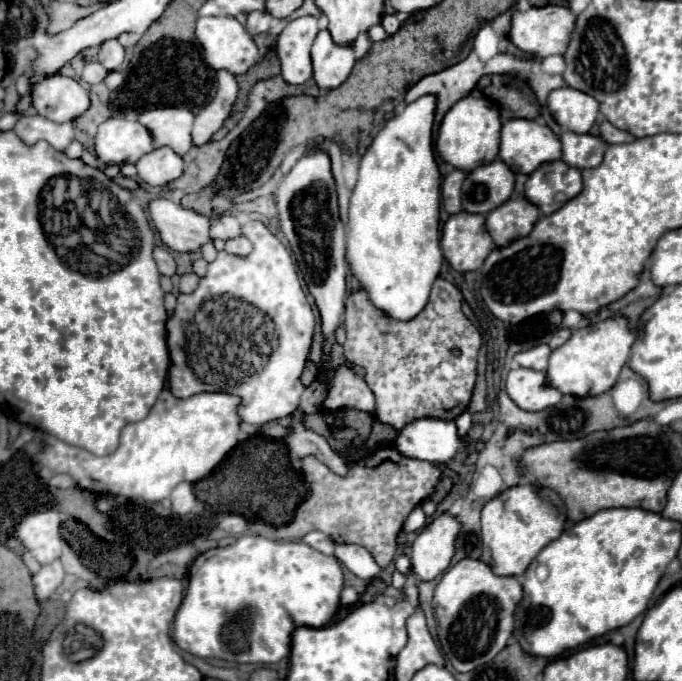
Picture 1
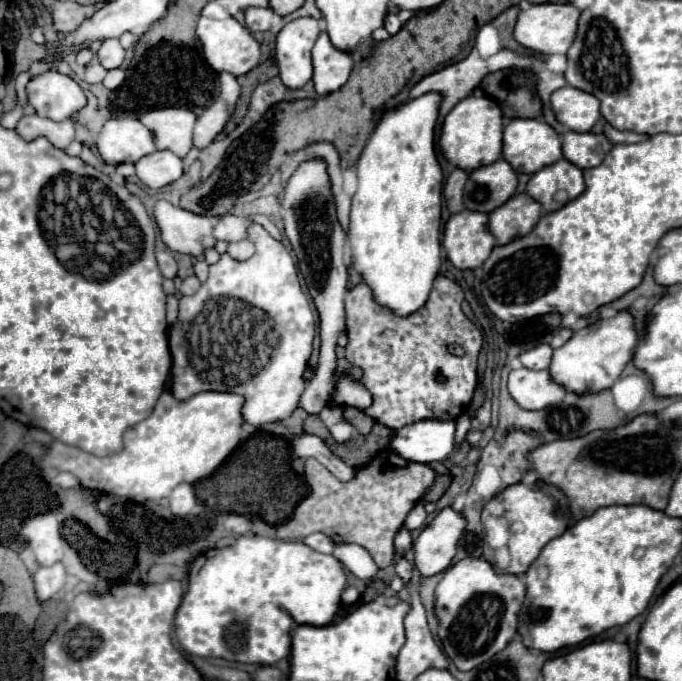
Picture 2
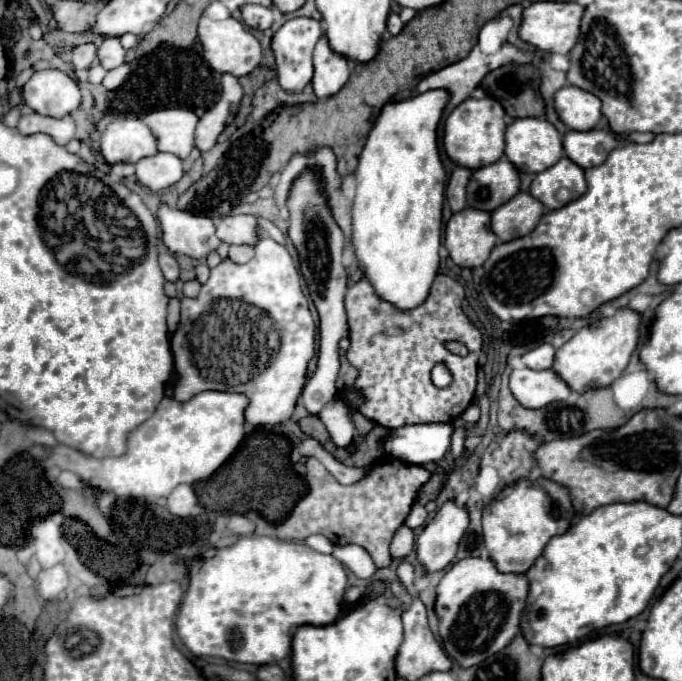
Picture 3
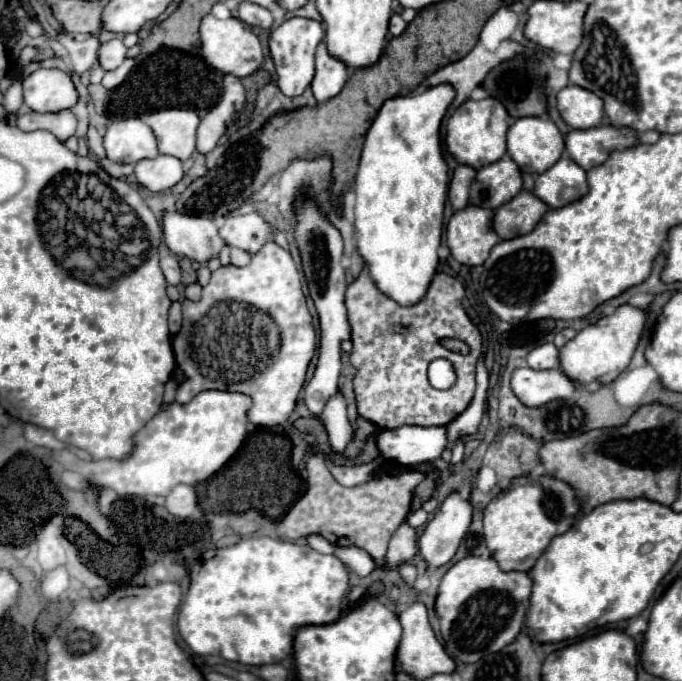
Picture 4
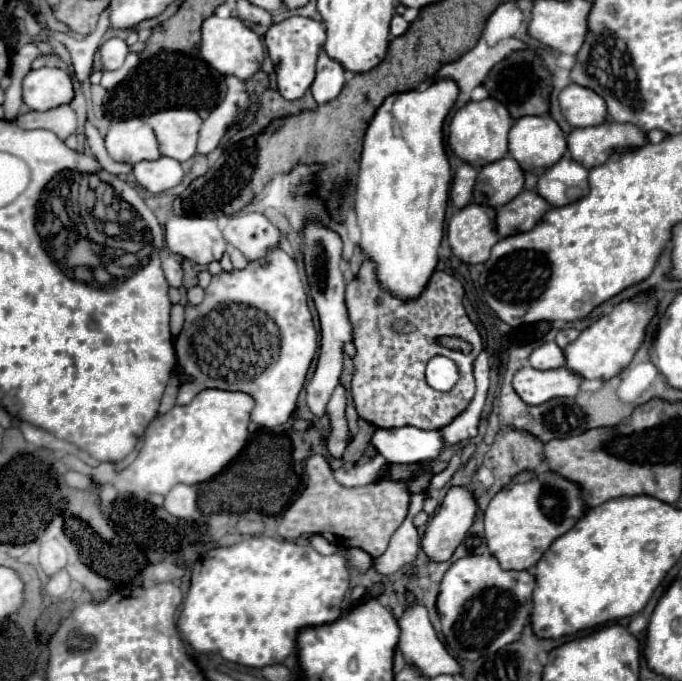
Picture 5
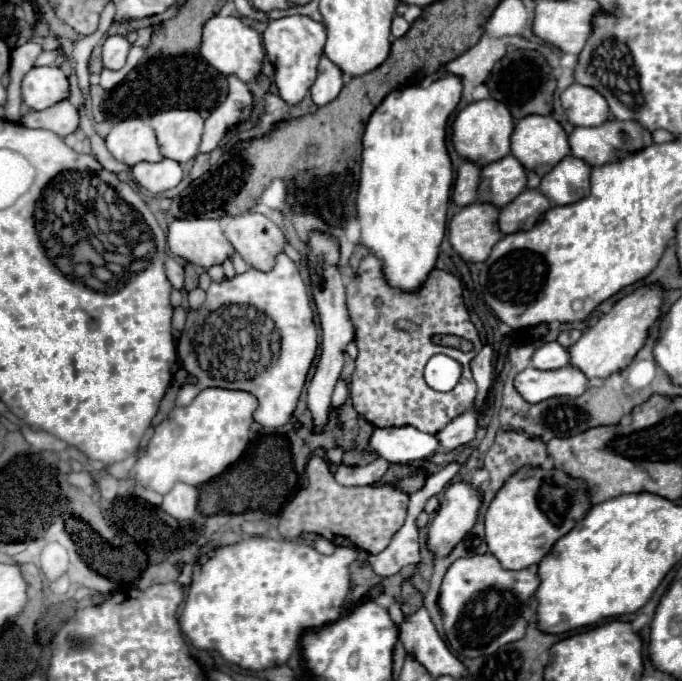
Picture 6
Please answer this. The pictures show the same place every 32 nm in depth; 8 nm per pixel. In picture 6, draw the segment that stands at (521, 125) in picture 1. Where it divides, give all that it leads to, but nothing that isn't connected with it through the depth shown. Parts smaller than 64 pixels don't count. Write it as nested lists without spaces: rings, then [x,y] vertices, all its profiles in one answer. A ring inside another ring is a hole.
[[[526,116],[510,136],[510,154],[526,168],[544,176],[568,152],[568,136],[552,116]]]

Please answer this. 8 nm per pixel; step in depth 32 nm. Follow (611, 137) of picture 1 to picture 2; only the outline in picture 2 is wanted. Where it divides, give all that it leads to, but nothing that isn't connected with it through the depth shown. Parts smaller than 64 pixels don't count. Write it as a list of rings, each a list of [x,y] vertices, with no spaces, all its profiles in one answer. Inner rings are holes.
[[[604,124],[604,136],[610,140],[610,142],[614,142],[614,144],[630,144],[630,142],[642,142],[642,140],[646,140],[648,136],[636,136],[634,132],[620,132],[620,130],[616,130],[616,128],[612,128],[610,124]]]

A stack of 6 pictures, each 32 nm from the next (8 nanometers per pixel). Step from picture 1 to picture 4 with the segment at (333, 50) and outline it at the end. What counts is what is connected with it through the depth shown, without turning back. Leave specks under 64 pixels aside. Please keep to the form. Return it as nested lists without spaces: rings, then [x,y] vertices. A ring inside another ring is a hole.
[[[320,42],[316,48],[316,74],[312,80],[312,90],[318,102],[334,98],[350,76],[350,68],[326,48],[326,42]]]

